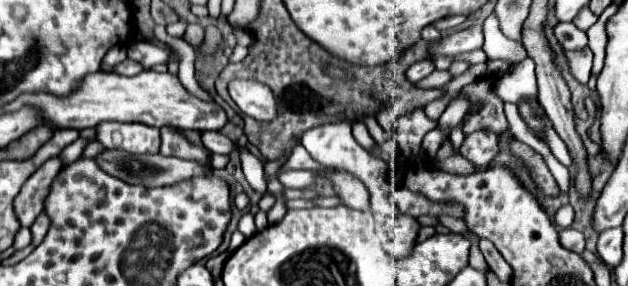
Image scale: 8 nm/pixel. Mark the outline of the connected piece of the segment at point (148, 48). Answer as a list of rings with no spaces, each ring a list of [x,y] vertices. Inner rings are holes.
[[[138,41],[128,47],[128,59],[140,63],[144,69],[152,69],[156,63],[166,63],[168,51],[160,49],[158,45],[152,45],[148,41]]]

